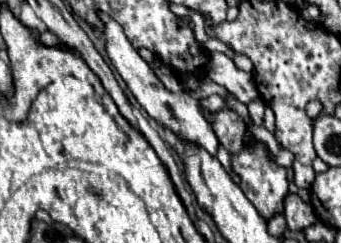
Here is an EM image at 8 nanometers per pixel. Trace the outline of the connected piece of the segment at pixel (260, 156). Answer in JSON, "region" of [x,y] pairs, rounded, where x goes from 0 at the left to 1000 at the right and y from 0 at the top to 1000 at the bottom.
{"region":[[[748,580],[742,597],[713,597],[701,630],[677,630],[677,704],[701,728],[701,761],[718,786],[718,811],[748,844],[748,860],[771,885],[771,901],[795,901],[812,877],[830,877],[830,819],[848,794],[842,778],[842,695],[818,687],[783,621],[771,580]]]}

